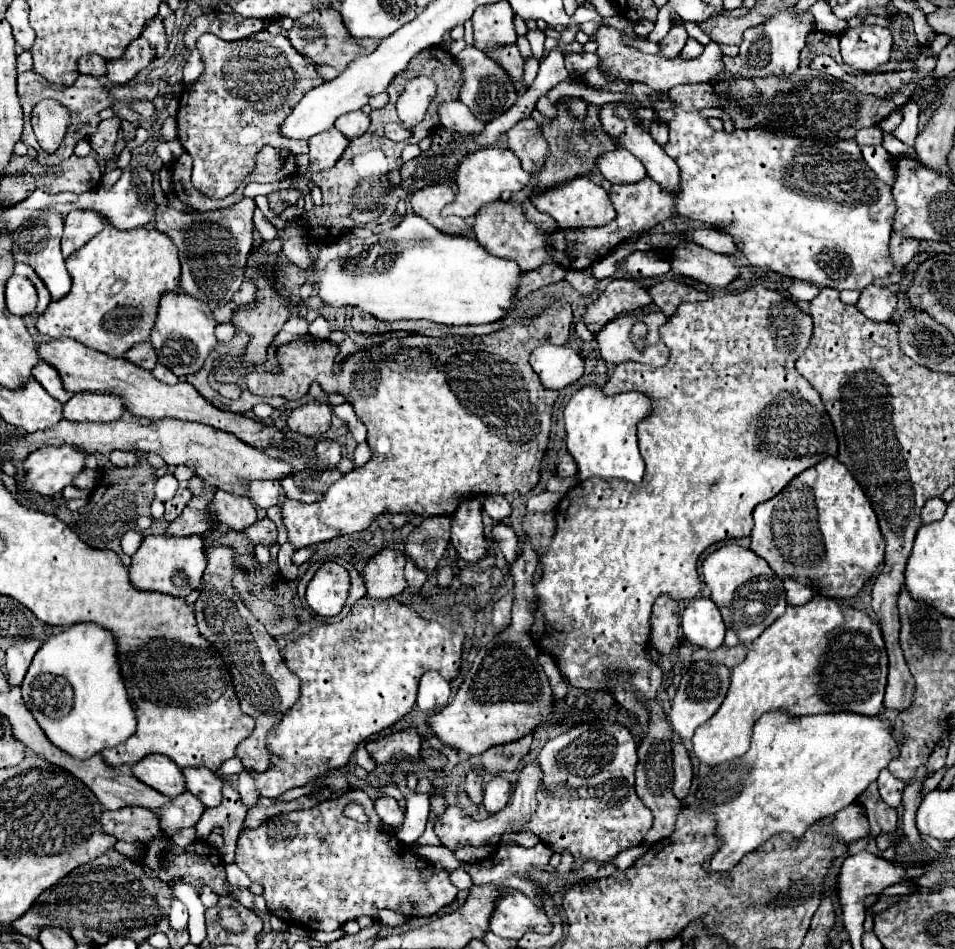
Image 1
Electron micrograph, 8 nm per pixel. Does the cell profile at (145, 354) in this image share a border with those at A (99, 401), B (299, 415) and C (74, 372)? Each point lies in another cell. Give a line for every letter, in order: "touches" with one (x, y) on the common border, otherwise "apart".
A: apart
B: apart
C: touches (136, 365)

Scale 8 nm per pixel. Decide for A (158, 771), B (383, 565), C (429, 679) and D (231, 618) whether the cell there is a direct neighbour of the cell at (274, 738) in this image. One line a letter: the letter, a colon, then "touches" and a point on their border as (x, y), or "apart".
A: apart
B: touches (379, 599)
C: touches (420, 678)
D: touches (281, 717)

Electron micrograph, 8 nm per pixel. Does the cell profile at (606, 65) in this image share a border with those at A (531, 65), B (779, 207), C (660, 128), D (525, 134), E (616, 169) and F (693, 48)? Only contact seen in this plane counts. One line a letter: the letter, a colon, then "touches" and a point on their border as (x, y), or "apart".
A: apart
B: touches (701, 81)
C: apart
D: apart
E: apart
F: touches (694, 58)

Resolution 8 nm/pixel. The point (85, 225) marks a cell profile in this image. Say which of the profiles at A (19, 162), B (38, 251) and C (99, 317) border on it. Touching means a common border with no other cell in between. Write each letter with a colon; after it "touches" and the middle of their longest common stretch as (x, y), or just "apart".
A: apart
B: touches (61, 239)
C: touches (88, 240)

